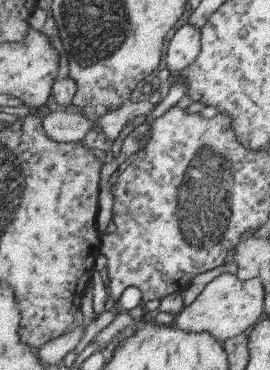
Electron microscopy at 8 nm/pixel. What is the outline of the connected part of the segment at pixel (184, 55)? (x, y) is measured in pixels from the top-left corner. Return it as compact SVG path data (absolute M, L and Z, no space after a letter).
M188 22L169 43L166 67L173 73L194 67L203 50L203 31Z

